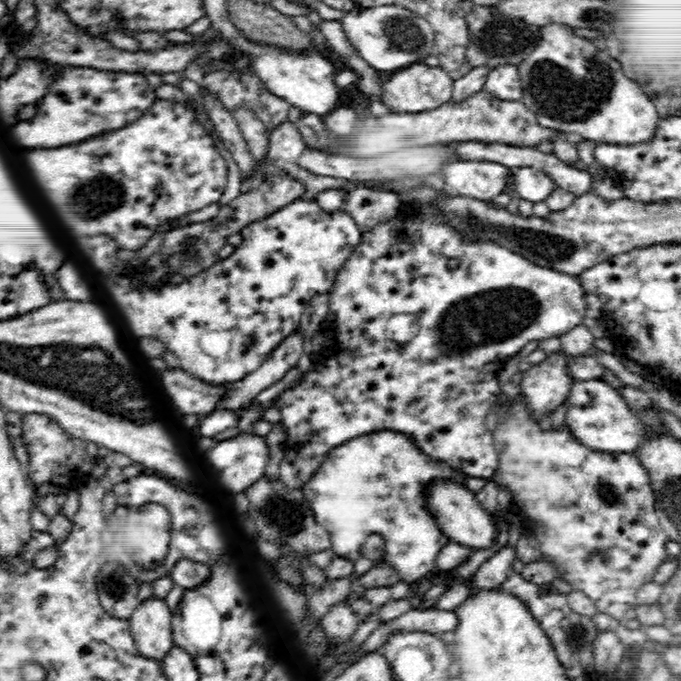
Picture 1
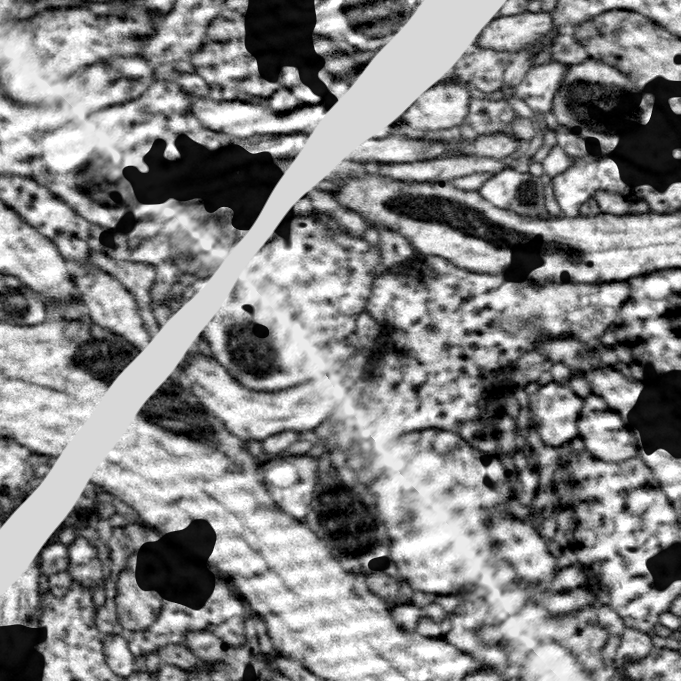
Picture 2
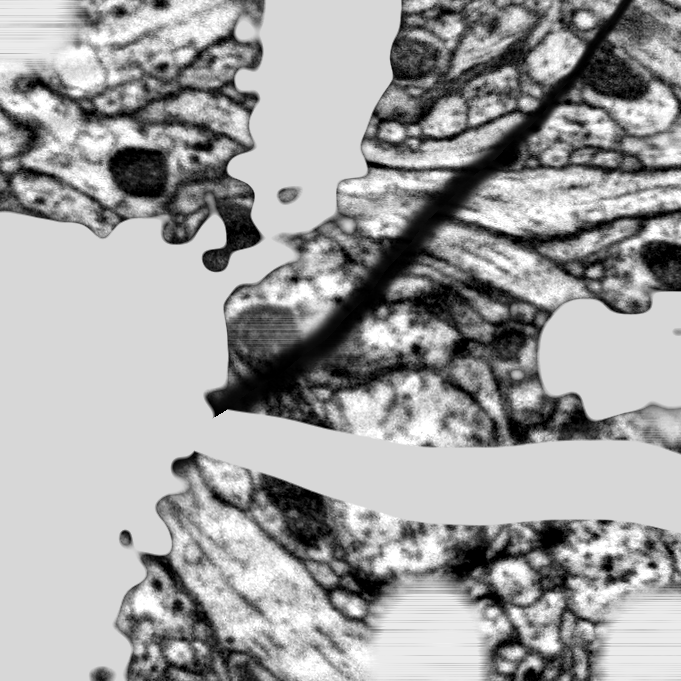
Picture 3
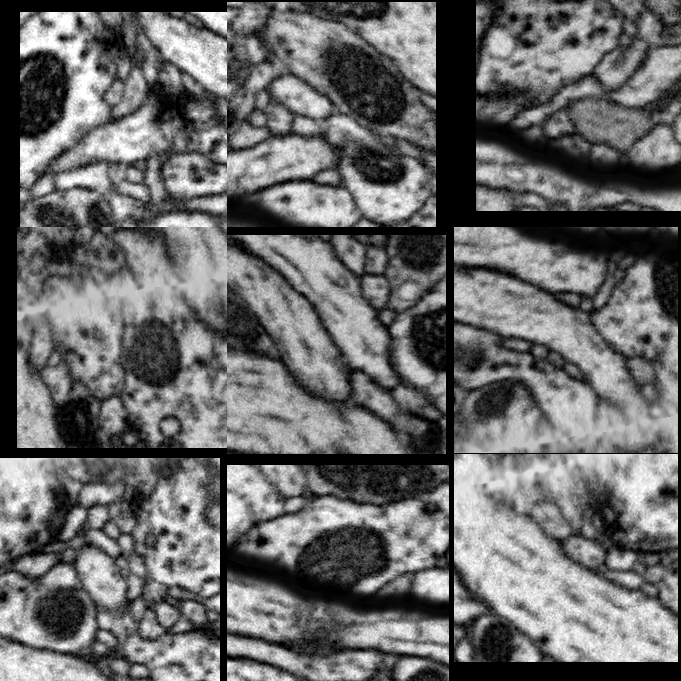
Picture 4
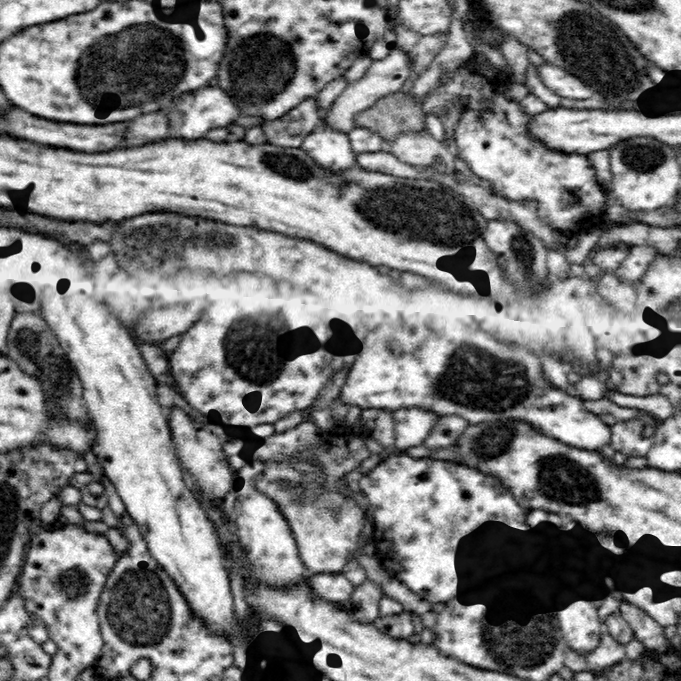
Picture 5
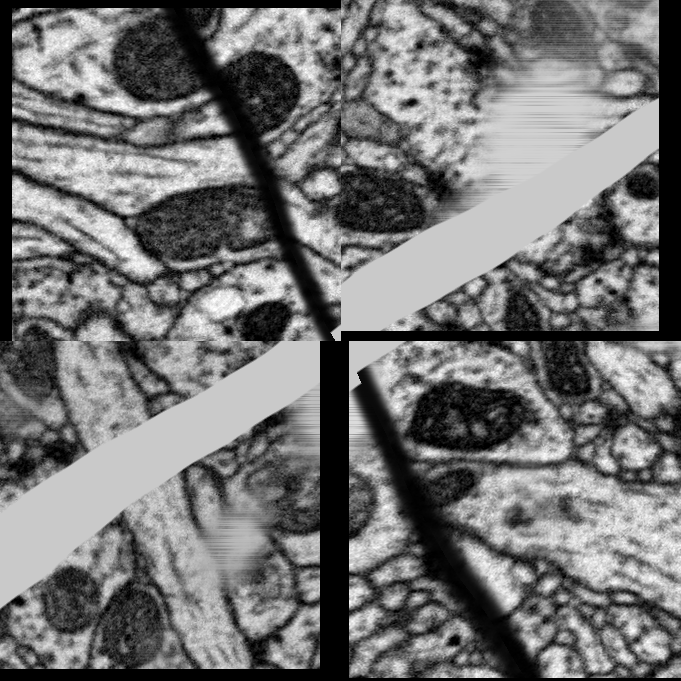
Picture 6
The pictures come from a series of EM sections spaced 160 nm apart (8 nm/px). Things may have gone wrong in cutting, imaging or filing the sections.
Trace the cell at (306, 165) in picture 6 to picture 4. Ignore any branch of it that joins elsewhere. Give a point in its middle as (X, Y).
(664, 66)

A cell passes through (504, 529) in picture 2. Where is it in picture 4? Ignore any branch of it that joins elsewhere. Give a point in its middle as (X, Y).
(99, 572)

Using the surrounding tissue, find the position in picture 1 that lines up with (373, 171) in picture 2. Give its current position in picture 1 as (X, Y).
(350, 168)

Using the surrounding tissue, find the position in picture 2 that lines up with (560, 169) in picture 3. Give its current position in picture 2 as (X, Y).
(583, 228)

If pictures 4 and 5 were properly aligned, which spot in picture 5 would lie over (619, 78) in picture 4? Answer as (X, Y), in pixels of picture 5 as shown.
(375, 62)

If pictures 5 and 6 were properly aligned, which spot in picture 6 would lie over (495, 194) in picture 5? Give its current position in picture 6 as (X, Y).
(450, 173)

